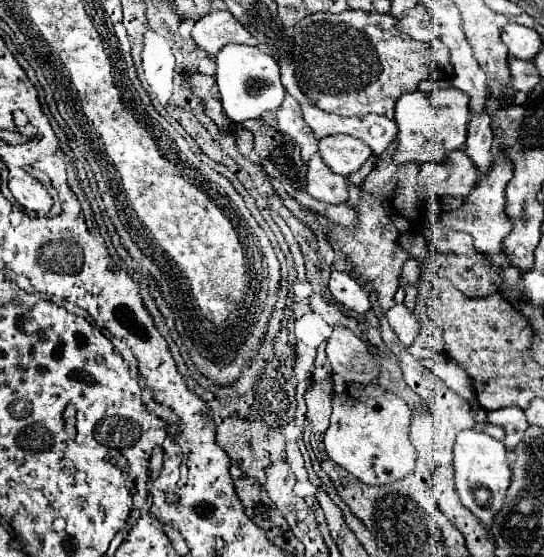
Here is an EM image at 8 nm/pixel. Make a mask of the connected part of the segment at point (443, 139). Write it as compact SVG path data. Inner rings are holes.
M442 88L432 92L416 90L412 94L404 94L396 100L394 120L398 124L398 134L394 136L394 164L402 166L408 162L426 164L426 162L444 162L450 152L460 150L466 142L466 126L468 126L468 96L458 92L456 88Z

